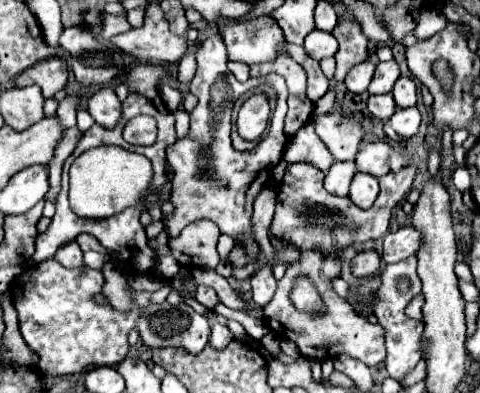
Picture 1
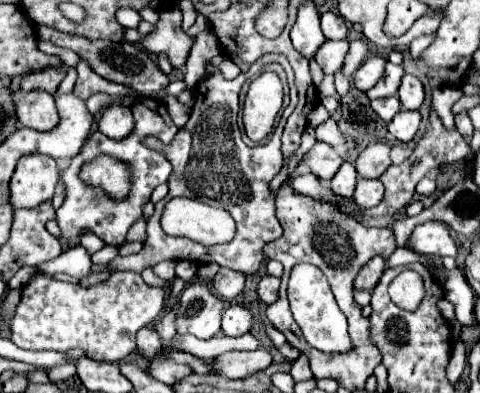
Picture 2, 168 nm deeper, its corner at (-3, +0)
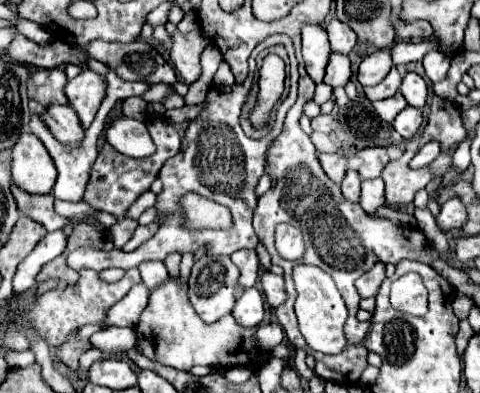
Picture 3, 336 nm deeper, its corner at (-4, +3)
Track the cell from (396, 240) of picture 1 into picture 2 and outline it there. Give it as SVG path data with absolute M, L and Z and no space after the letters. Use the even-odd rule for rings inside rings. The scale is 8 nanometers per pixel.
M437 220L417 226L407 238L405 248L415 254L437 254L437 256L457 258L457 246L449 236L447 224Z

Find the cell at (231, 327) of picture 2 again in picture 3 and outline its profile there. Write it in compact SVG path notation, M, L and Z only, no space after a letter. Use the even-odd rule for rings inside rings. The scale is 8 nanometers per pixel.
M256 287L246 289L242 293L242 297L236 301L232 315L244 327L260 325L260 321L264 319L264 299L262 299L262 293Z

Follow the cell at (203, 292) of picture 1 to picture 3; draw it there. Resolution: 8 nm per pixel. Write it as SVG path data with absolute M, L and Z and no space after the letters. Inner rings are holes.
M240 249L240 251L232 253L232 261L234 261L234 263L238 265L238 269L240 269L238 285L240 285L240 287L252 287L252 285L256 283L258 267L260 267L260 261L258 261L256 251L252 251L252 249Z

